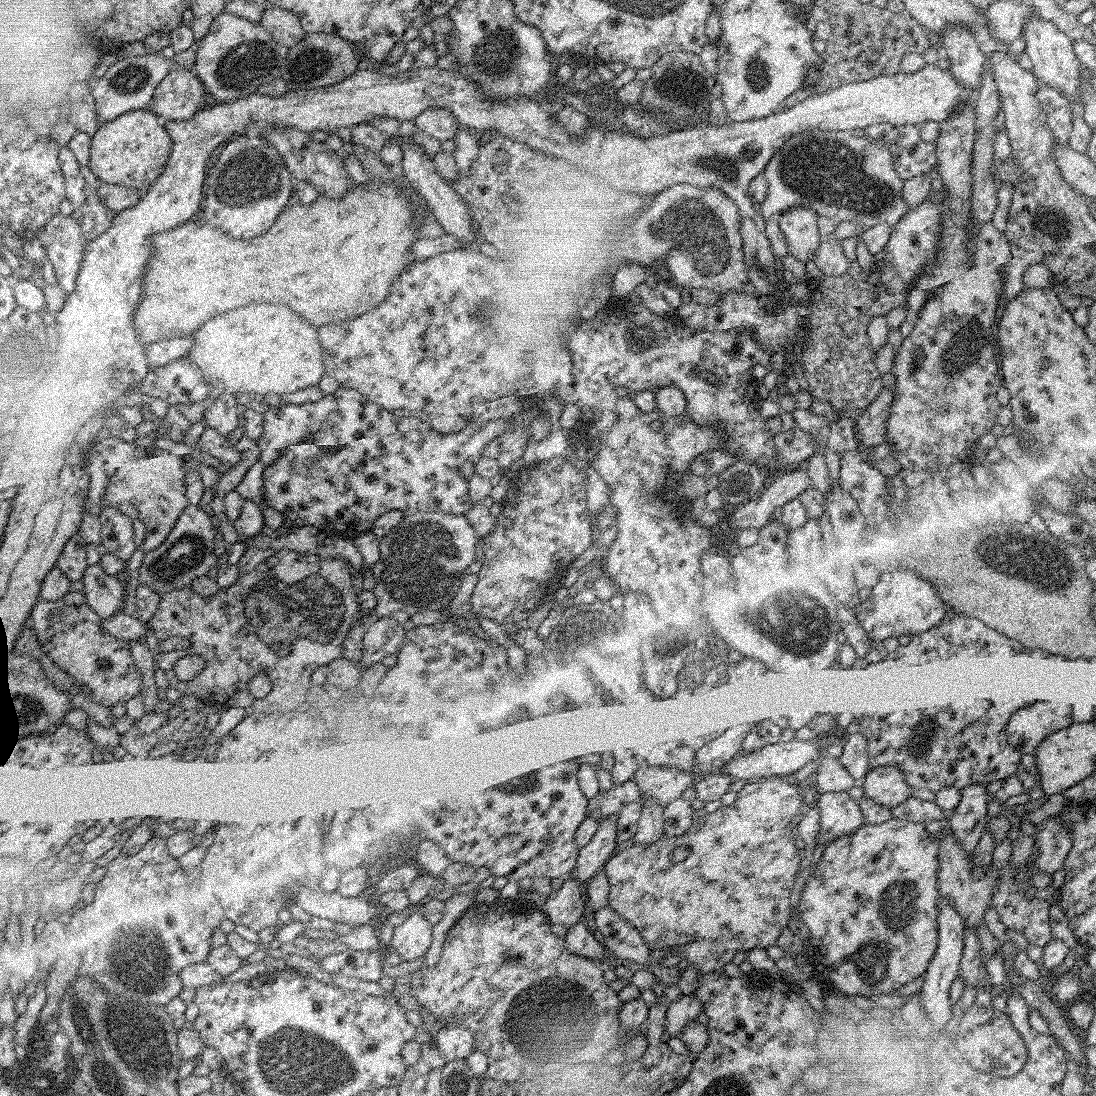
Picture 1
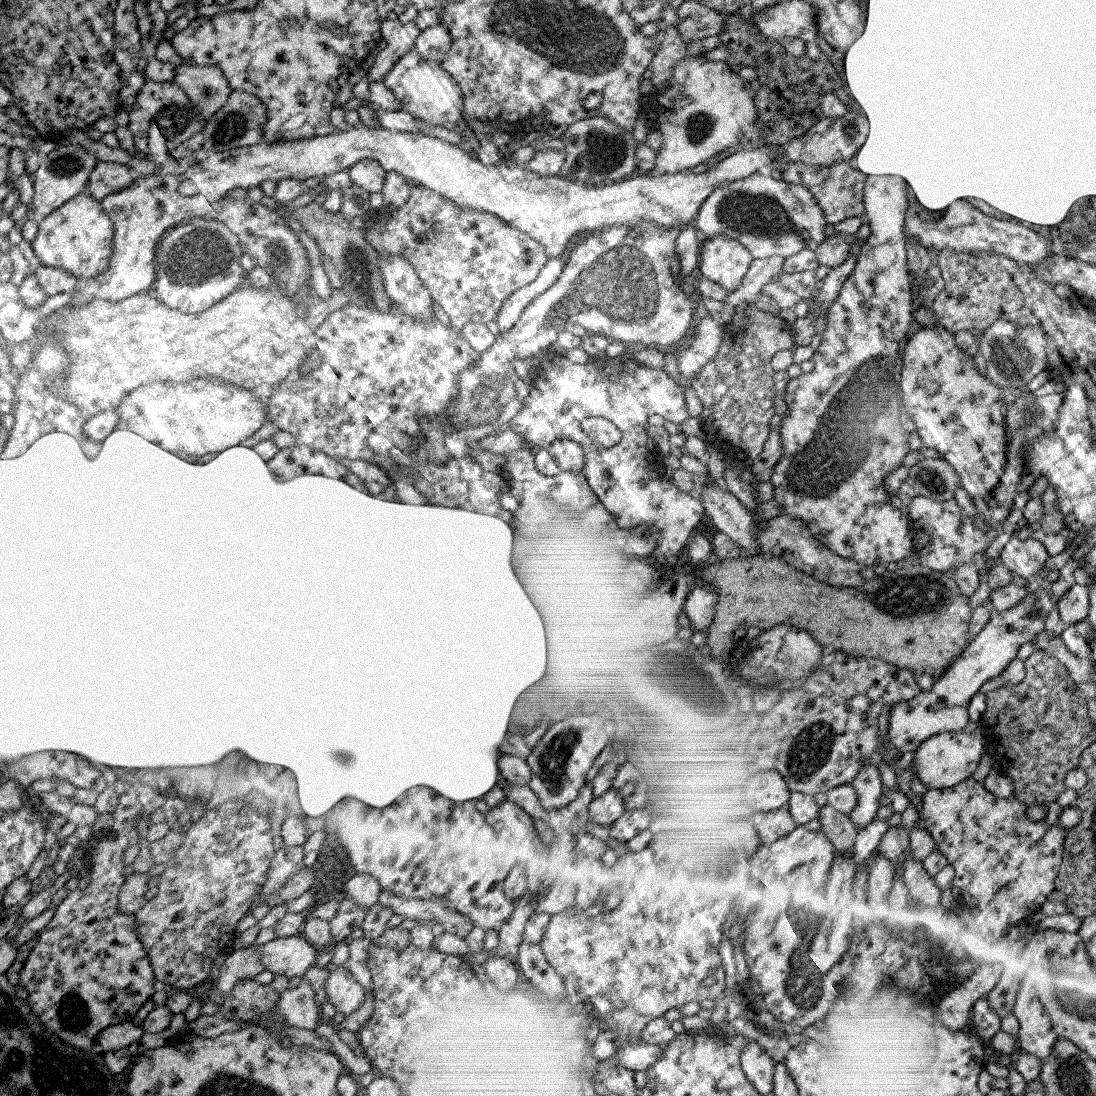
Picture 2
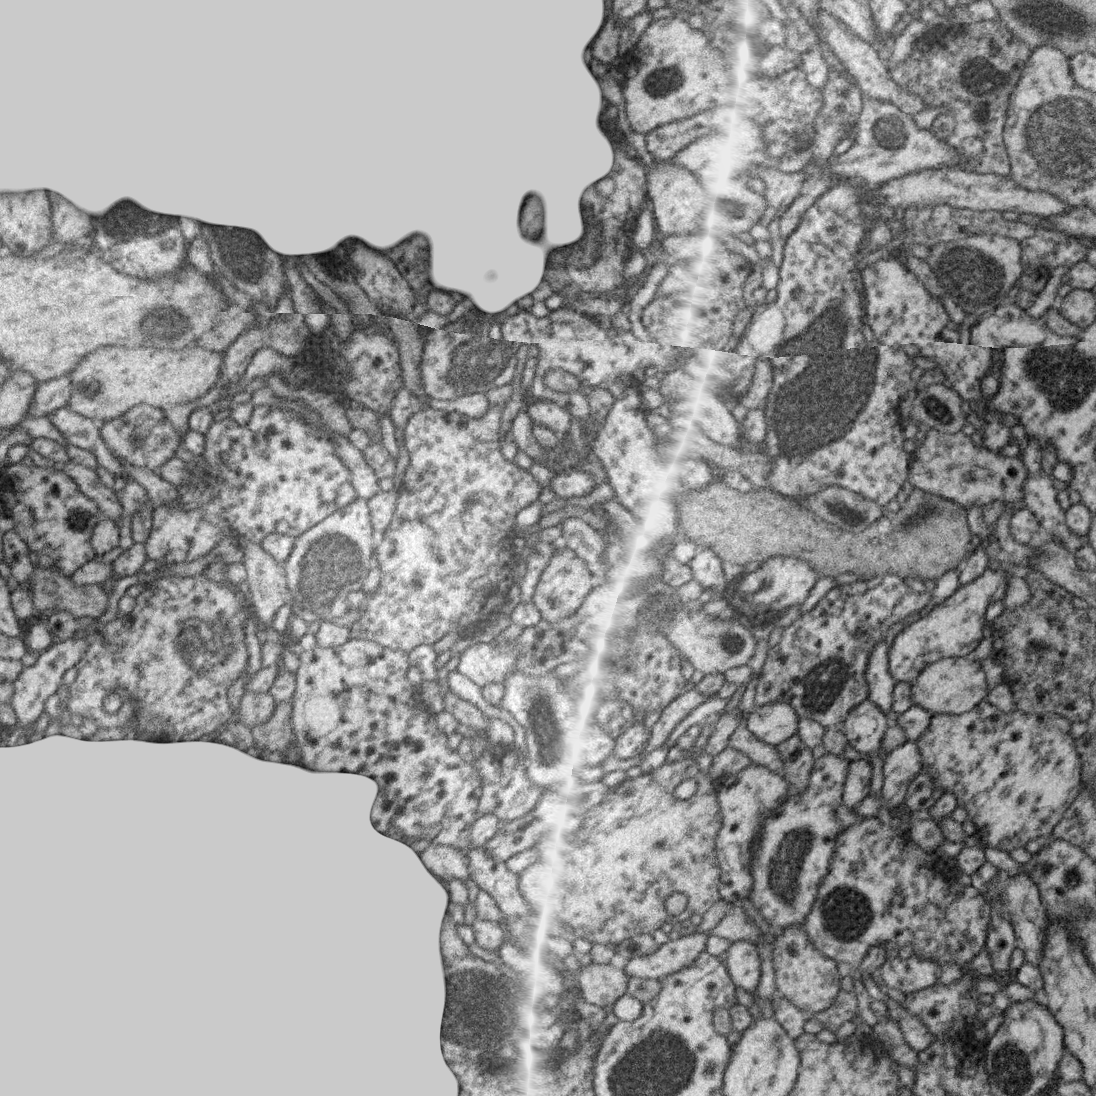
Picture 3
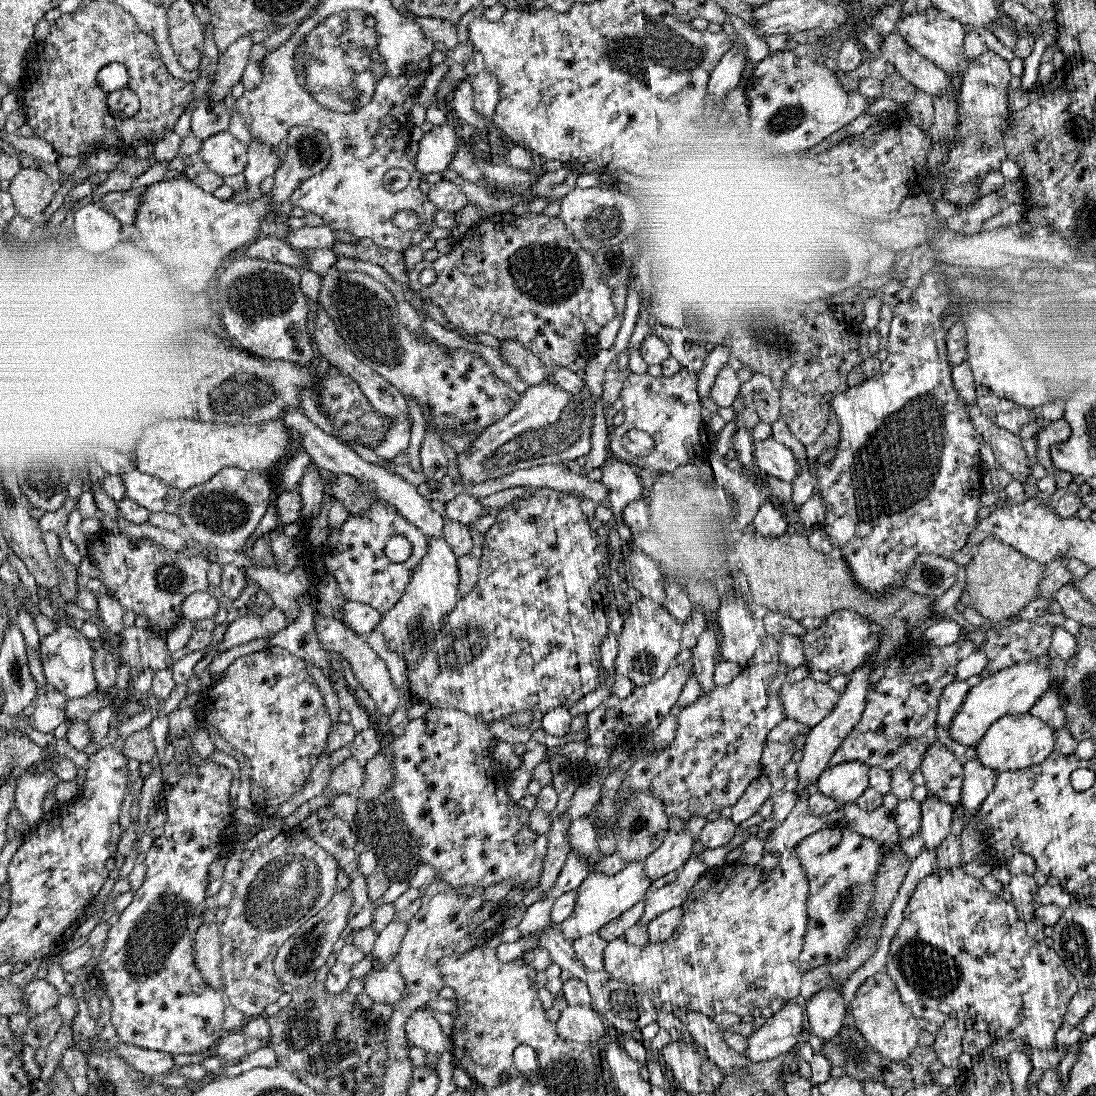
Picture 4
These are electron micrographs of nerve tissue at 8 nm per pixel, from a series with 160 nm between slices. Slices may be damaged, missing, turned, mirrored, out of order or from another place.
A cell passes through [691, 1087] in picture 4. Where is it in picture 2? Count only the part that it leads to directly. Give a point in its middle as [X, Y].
[621, 1081]

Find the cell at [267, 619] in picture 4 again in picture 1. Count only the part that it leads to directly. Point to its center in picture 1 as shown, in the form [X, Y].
[353, 459]

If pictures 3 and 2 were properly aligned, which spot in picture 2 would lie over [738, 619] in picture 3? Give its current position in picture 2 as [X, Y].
[729, 685]

